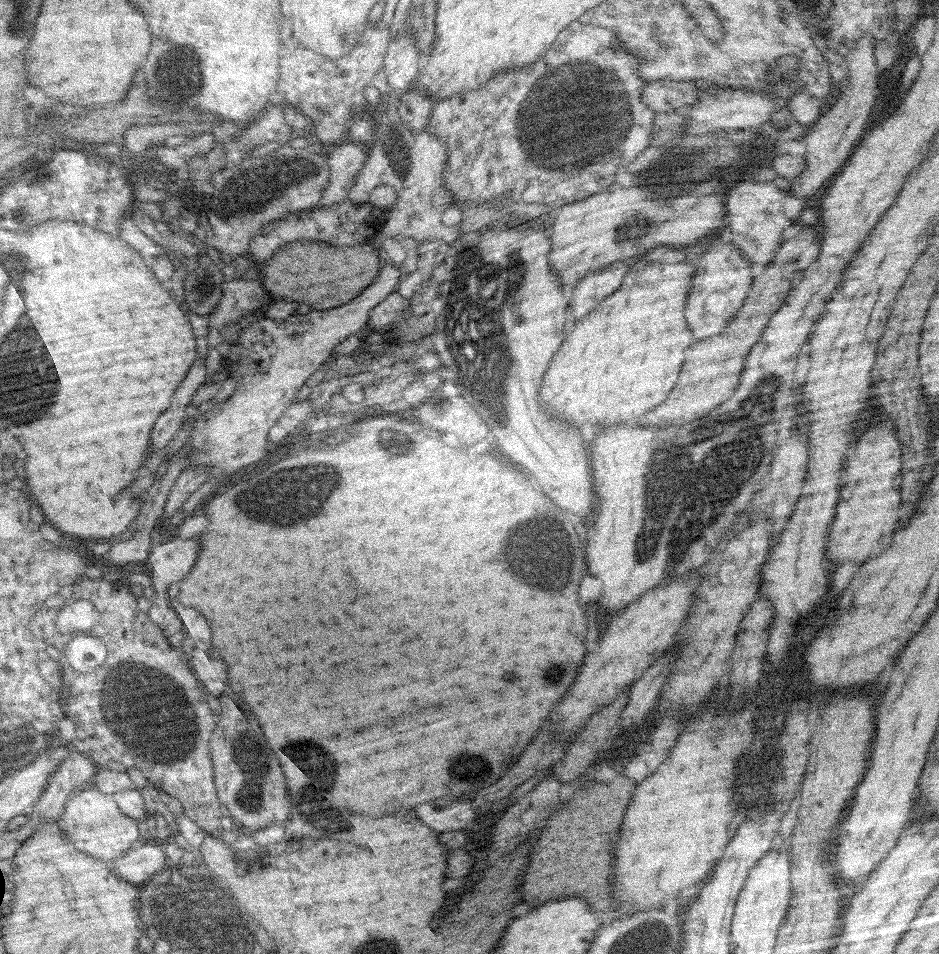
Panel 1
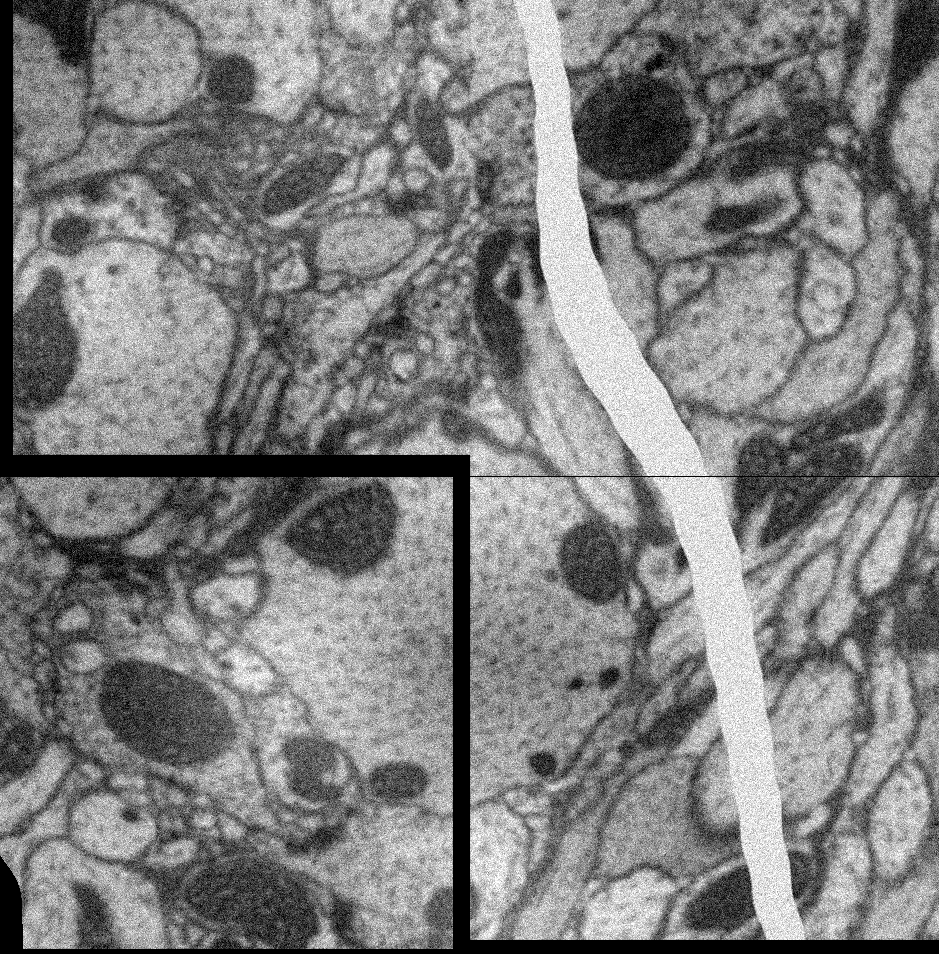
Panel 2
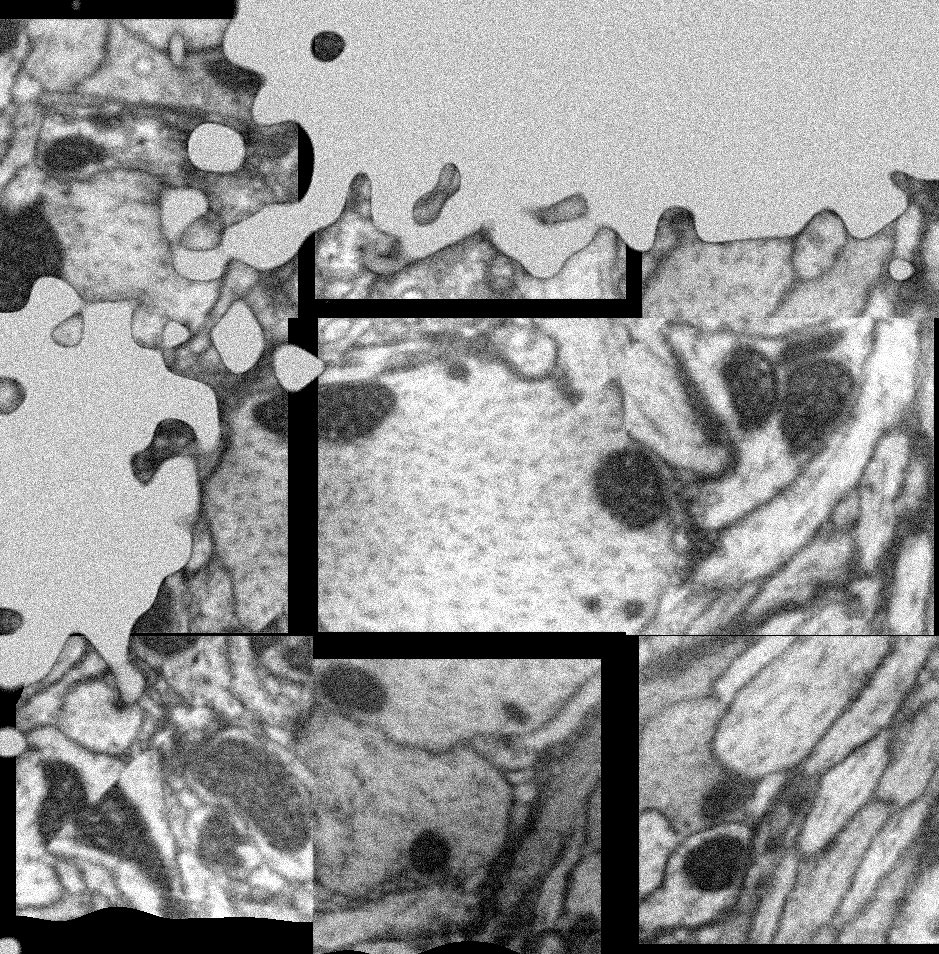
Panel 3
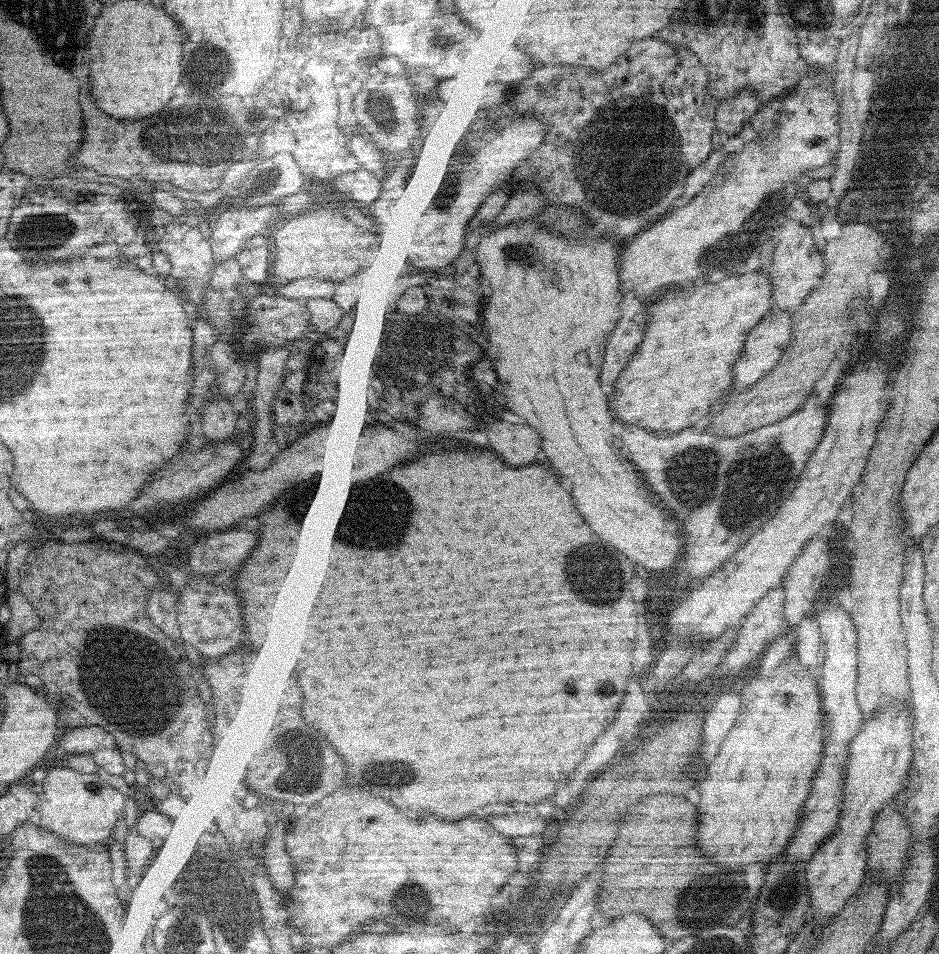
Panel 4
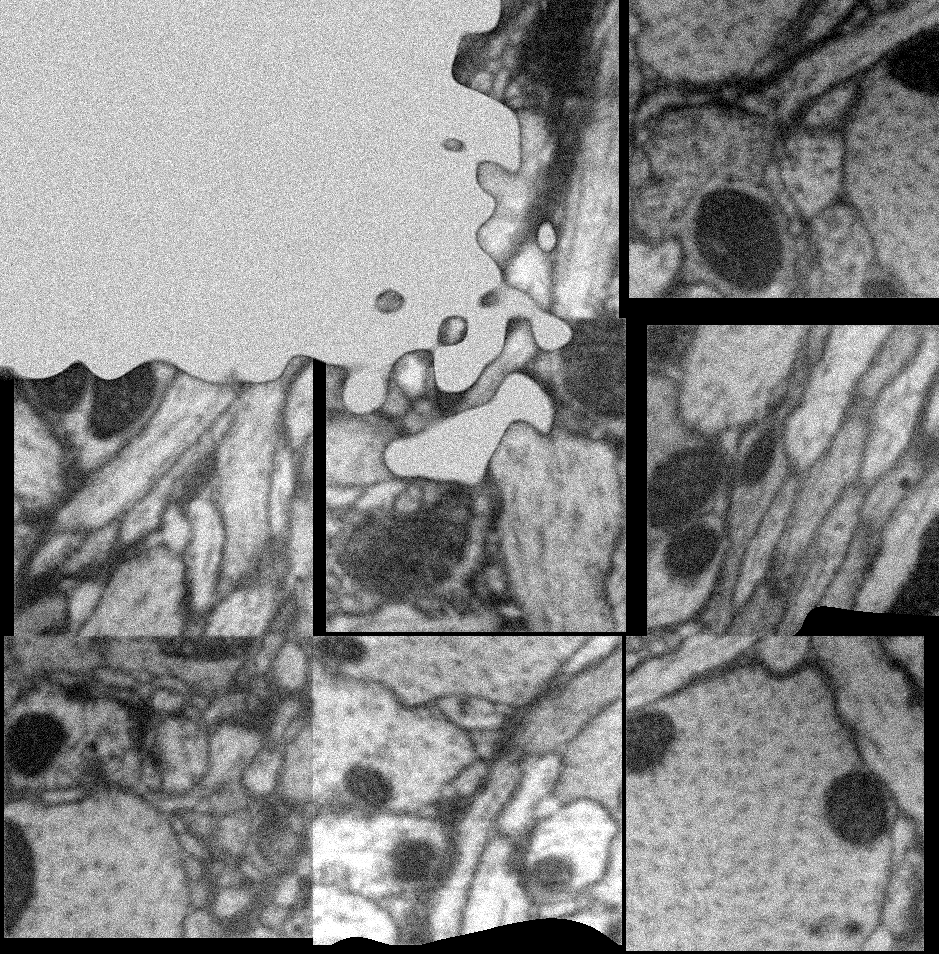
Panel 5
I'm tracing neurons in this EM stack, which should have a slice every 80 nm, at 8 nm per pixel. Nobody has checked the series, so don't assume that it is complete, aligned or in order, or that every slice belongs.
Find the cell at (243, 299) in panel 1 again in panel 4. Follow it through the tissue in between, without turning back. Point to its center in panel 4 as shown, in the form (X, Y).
(253, 262)

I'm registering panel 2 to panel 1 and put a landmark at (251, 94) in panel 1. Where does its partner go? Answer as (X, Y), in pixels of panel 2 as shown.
(293, 99)

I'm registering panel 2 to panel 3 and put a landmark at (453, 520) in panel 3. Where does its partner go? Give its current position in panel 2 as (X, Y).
(480, 640)

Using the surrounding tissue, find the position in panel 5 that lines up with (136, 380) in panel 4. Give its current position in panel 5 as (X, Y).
(118, 913)

